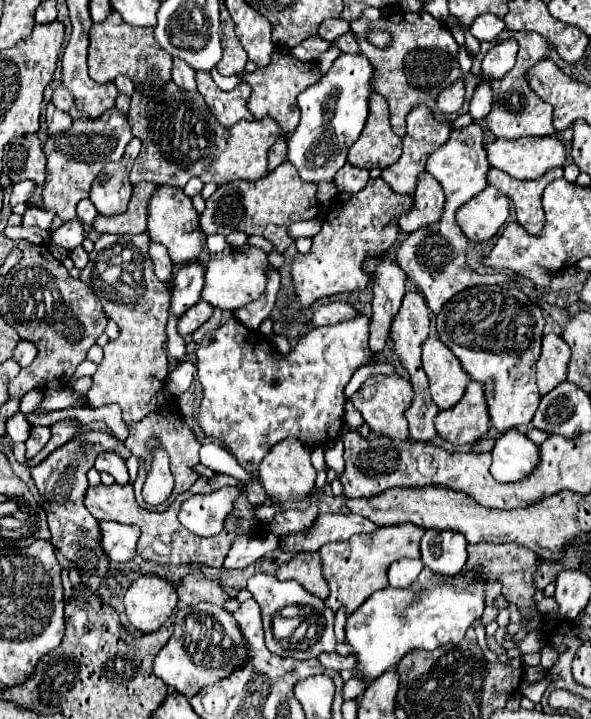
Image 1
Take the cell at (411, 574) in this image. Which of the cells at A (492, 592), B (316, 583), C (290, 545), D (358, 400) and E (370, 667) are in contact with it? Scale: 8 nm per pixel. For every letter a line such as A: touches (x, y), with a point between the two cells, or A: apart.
A: apart
B: apart
C: apart
D: apart
E: touches (410, 585)

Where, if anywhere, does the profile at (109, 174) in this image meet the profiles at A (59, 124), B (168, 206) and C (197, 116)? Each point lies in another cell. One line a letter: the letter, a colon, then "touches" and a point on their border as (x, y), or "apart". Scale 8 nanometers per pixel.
A: apart
B: apart
C: touches (134, 159)

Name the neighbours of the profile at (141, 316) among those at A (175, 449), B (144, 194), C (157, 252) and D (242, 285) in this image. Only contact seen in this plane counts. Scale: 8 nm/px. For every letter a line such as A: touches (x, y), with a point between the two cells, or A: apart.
A: touches (145, 416)
B: touches (124, 233)
C: touches (152, 263)
D: apart

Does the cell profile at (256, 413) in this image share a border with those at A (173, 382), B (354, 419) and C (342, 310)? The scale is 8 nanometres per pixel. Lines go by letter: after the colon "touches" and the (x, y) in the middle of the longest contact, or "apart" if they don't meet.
A: touches (195, 371)
B: touches (344, 411)
C: touches (339, 322)

